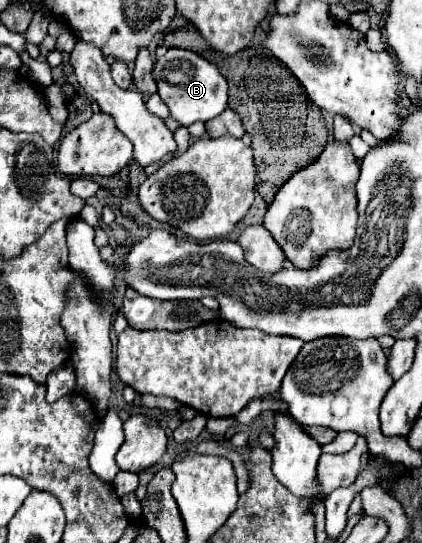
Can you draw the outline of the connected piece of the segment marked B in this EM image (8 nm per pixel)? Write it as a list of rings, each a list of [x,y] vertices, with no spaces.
[[[169,49],[163,57],[155,61],[153,79],[157,83],[157,93],[179,125],[189,127],[195,121],[209,121],[217,117],[227,107],[227,81],[219,69],[203,59],[201,55],[187,49]]]

